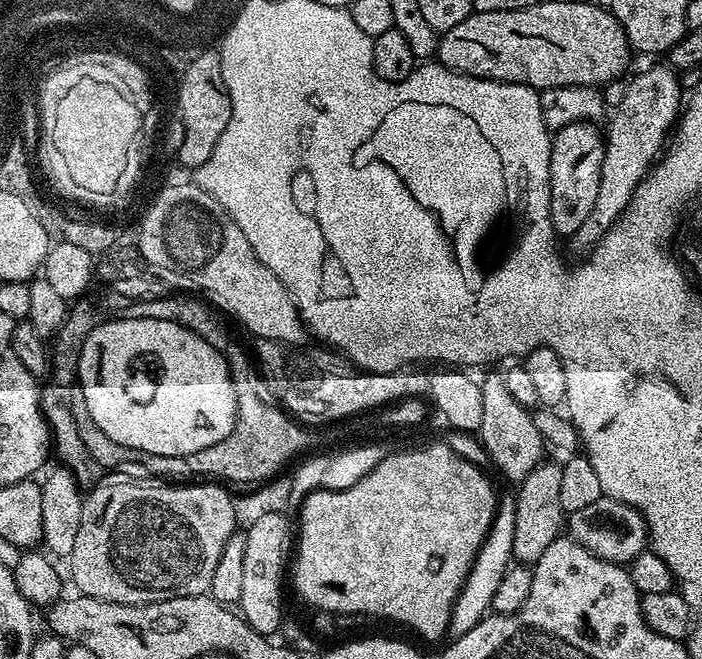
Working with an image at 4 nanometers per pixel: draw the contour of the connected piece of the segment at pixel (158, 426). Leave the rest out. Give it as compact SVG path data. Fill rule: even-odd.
M109 318L100 324L86 338L82 346L82 358L76 367L78 377L78 391L86 402L86 410L90 410L90 418L106 433L106 438L114 438L114 442L122 442L122 446L156 454L161 458L174 456L187 457L198 450L206 450L206 446L214 446L214 442L222 442L226 434L236 429L236 387L232 381L232 371L223 353L206 342L190 329L178 326L174 322L162 322L154 318Z

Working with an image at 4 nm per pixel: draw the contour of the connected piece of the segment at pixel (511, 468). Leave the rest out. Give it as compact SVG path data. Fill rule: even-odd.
M499 371L481 379L479 385L482 390L482 426L478 439L484 443L489 458L506 479L513 482L524 480L546 456L546 442L534 427L532 412L510 398L510 390L506 390L506 382Z

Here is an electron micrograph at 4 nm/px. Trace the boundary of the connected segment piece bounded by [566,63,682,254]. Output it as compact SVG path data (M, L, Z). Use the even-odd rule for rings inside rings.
M661 64L638 73L632 81L625 83L622 102L614 107L612 121L606 127L606 147L594 210L590 210L590 215L582 221L582 226L578 226L578 230L574 230L574 234L566 240L572 252L591 252L592 247L616 224L617 218L627 210L641 180L648 175L661 155L666 139L681 115L682 89L677 69Z

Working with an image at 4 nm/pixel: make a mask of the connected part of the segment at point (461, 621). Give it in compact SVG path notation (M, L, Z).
M512 491L500 492L497 497L496 513L492 518L492 524L484 537L482 547L479 548L475 561L464 580L463 590L456 599L455 606L451 612L451 622L448 624L449 637L456 639L472 630L478 622L484 619L492 605L494 593L505 576L505 571L513 559L513 544L515 531L515 511L517 510L517 495Z

